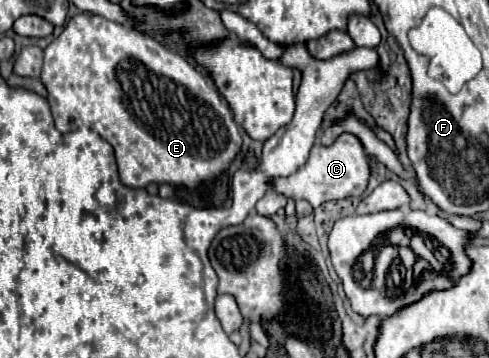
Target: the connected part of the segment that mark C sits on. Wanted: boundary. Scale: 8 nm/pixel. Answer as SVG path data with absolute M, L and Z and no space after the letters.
M341 134L331 146L319 146L319 140L317 140L317 144L311 148L307 162L295 174L285 178L273 178L269 186L273 192L285 194L287 198L293 198L293 200L303 198L311 202L313 208L317 208L327 200L361 196L367 188L369 174L371 174L371 164L365 164L365 150L361 142L353 134Z

